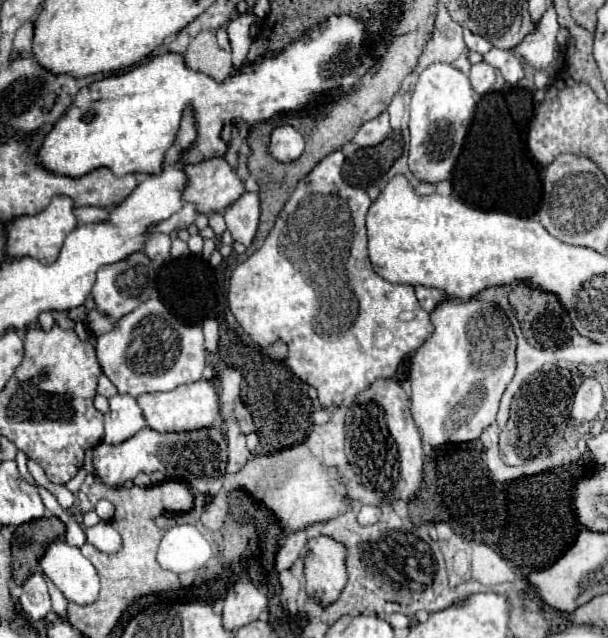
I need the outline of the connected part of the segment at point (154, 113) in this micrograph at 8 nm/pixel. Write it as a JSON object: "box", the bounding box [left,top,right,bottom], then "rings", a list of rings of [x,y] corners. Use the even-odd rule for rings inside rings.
{"box":[36,16,374,178],"rings":[[[330,16],[324,24],[312,28],[302,40],[292,42],[284,52],[276,56],[264,56],[260,58],[254,66],[242,66],[240,72],[232,74],[224,82],[216,82],[206,74],[194,72],[184,66],[184,58],[180,54],[160,54],[154,56],[148,64],[134,66],[124,74],[114,74],[104,80],[94,82],[92,86],[82,88],[70,110],[54,124],[50,134],[44,138],[36,162],[44,168],[50,170],[52,174],[62,174],[70,178],[80,178],[96,168],[110,168],[116,176],[126,176],[126,174],[158,174],[162,170],[162,160],[164,152],[172,146],[178,126],[180,126],[180,116],[188,104],[194,106],[196,110],[196,124],[198,124],[198,140],[192,146],[192,150],[186,154],[186,162],[200,162],[204,158],[212,156],[222,156],[226,154],[226,144],[220,138],[222,126],[224,124],[246,124],[252,128],[260,120],[268,120],[278,112],[296,112],[306,106],[312,106],[314,102],[320,102],[324,98],[324,92],[330,90],[330,94],[340,94],[340,88],[344,92],[352,90],[352,84],[358,82],[362,74],[372,68],[374,58],[370,52],[362,52],[362,40],[366,36],[366,26],[358,22],[352,16]]]}

